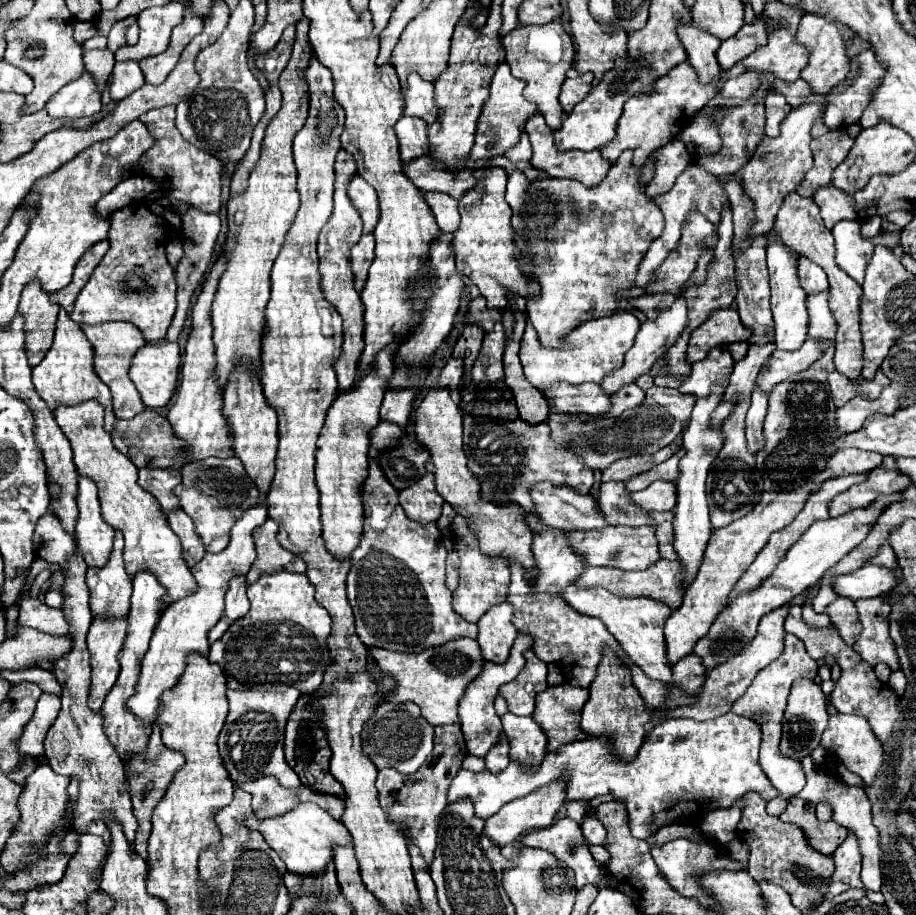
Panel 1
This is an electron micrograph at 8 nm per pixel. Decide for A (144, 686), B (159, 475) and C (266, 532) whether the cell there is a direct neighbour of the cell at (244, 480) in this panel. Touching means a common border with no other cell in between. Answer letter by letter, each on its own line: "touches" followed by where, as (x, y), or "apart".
A: touches (231, 530)
B: touches (177, 486)
C: apart

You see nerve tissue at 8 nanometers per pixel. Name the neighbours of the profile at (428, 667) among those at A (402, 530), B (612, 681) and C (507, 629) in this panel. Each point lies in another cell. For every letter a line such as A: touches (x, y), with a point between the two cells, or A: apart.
A: touches (420, 651)
B: apart
C: touches (479, 649)

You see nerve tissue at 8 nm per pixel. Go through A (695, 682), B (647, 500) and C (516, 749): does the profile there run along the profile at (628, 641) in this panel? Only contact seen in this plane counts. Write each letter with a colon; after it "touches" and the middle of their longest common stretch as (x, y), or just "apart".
A: touches (672, 674)
B: apart
C: apart

